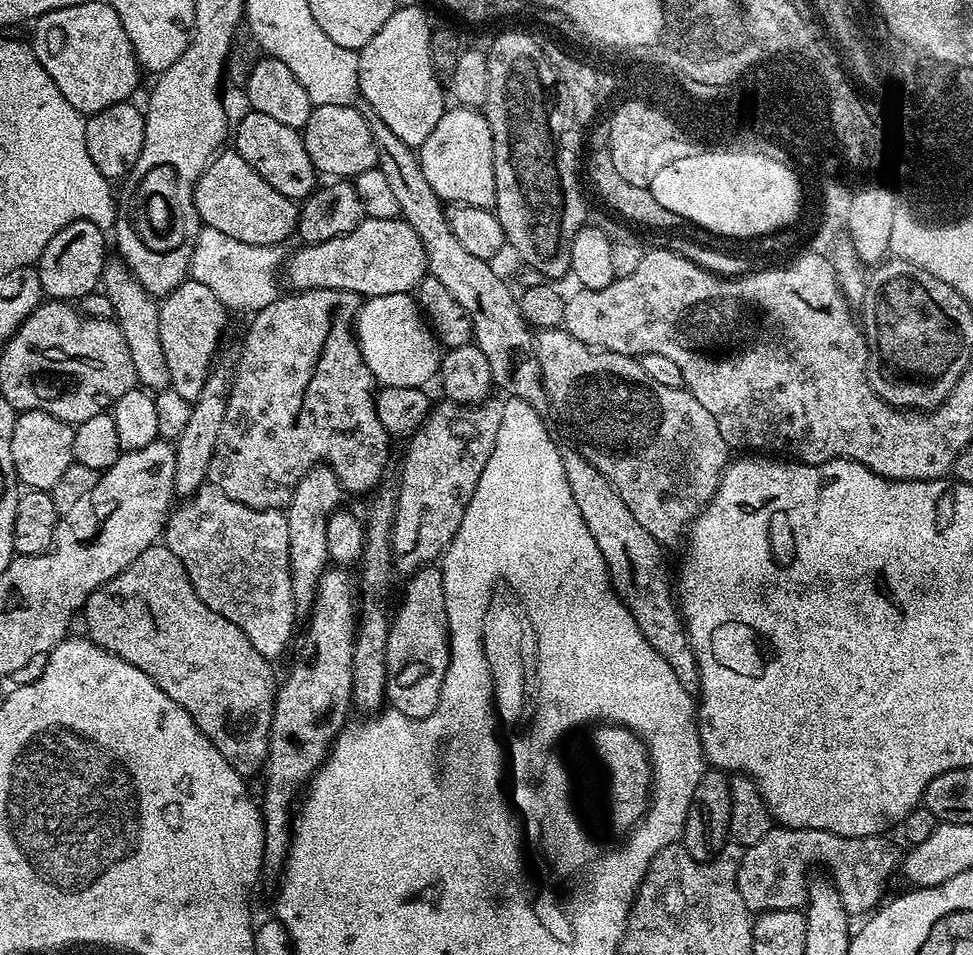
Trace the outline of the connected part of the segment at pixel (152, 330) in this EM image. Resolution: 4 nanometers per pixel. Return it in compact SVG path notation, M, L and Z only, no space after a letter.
M120 258L109 259L105 263L104 273L100 282L102 291L110 298L110 302L114 302L114 310L116 311L114 319L126 338L126 346L130 346L130 359L134 361L134 374L137 381L148 390L167 388L170 382L170 369L166 366L166 357L162 355L162 338L158 338L158 314L160 313L160 306L157 297L150 295L140 285L131 269Z

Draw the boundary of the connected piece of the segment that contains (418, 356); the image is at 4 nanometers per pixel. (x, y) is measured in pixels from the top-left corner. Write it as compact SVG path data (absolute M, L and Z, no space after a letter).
M411 293L369 297L361 305L354 327L363 360L379 385L423 387L439 373L439 341Z

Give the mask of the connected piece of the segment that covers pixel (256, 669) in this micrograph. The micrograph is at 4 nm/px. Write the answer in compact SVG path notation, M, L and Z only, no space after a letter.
M151 544L138 554L134 563L126 566L126 570L89 594L82 609L82 620L83 616L88 627L87 639L116 653L130 662L130 666L138 666L138 670L145 672L166 695L174 698L239 776L251 778L263 769L268 758L268 735L276 705L278 676L268 665L271 664L269 657L258 654L250 638L246 638L234 622L226 622L222 614L214 614L214 610L198 598L186 574L186 566L178 562L178 554L174 554L167 544Z

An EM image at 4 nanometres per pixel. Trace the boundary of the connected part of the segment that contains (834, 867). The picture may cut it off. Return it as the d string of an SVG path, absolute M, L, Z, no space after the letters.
M773 826L758 843L744 849L744 856L738 866L738 894L742 894L742 902L746 902L752 914L803 909L810 883L809 877L804 877L804 871L808 864L821 864L829 872L825 873L838 890L842 906L846 906L849 917L863 917L885 899L888 879L895 872L897 875L902 860L901 853L896 853L895 846L888 838L884 834L839 836L813 828Z

